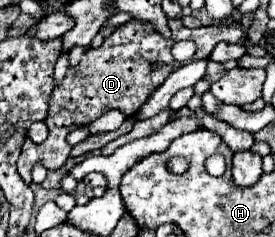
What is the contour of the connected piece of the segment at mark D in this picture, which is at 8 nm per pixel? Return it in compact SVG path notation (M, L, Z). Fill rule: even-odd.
M130 20L122 26L118 26L98 48L88 48L80 60L78 66L70 68L68 74L64 76L64 80L54 88L52 92L52 100L50 100L50 108L54 111L48 111L45 123L48 125L49 134L42 144L34 144L30 139L26 140L22 146L20 160L18 160L18 174L22 176L22 180L26 184L32 182L30 170L36 162L42 162L48 170L50 168L60 168L68 154L70 148L66 144L66 137L70 130L88 124L92 120L96 120L100 114L104 114L110 108L118 108L122 110L126 116L132 116L140 104L144 104L144 100L168 78L170 72L174 72L178 68L178 62L172 58L170 48L174 42L186 38L186 40L194 40L198 48L214 48L220 40L226 42L234 42L240 44L244 38L244 30L240 24L234 26L202 26L196 30L188 30L182 26L182 22L170 20L170 30L172 34L178 34L170 40L162 38L152 24L144 24L140 20ZM154 62L164 62L162 68L152 70L150 66Z

